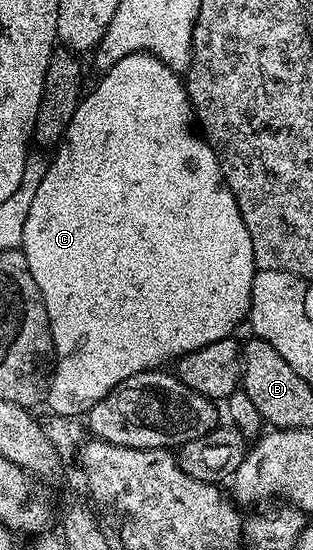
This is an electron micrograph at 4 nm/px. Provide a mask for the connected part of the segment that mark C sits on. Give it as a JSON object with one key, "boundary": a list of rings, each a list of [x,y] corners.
{"boundary":[[[144,52],[125,55],[125,59],[113,63],[113,67],[106,70],[100,77],[103,78],[96,83],[95,90],[92,93],[90,90],[80,100],[77,111],[73,111],[73,119],[66,131],[63,132],[63,140],[54,150],[54,153],[56,152],[55,158],[50,158],[45,175],[33,195],[33,204],[29,207],[29,219],[25,219],[25,231],[23,232],[23,244],[21,246],[25,259],[29,263],[29,271],[33,271],[33,279],[37,282],[37,287],[41,291],[41,299],[45,303],[45,311],[49,315],[49,327],[55,344],[55,371],[51,375],[51,386],[47,388],[45,405],[52,409],[50,412],[54,416],[74,417],[76,419],[86,415],[93,407],[93,403],[105,399],[105,395],[109,395],[109,391],[118,389],[119,384],[125,379],[129,379],[138,373],[158,370],[160,367],[166,366],[163,365],[166,361],[172,360],[171,362],[174,362],[176,359],[184,357],[185,354],[197,351],[209,343],[217,343],[221,339],[232,336],[236,332],[234,329],[242,321],[244,324],[245,318],[248,316],[251,307],[251,288],[257,272],[253,259],[253,239],[245,227],[245,219],[241,219],[241,211],[237,207],[237,199],[233,199],[233,191],[229,191],[229,187],[223,182],[223,172],[219,166],[217,155],[212,151],[207,138],[197,132],[197,122],[194,113],[191,112],[191,100],[187,98],[187,86],[184,78],[176,70],[169,68],[165,63],[161,63],[161,59],[157,59],[151,53]]]}

